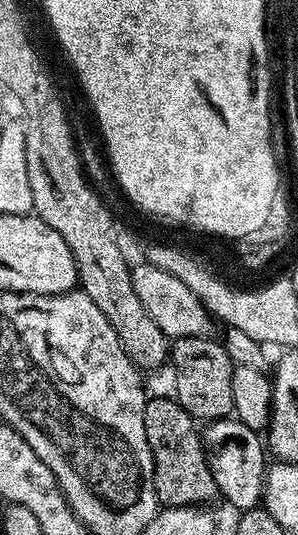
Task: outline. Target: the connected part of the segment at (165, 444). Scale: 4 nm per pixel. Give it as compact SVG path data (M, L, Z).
M150 395L143 410L143 430L147 430L147 446L151 446L153 481L158 505L166 508L179 506L208 505L208 500L217 500L219 493L215 478L205 456L205 442L199 431L198 421L179 406L172 395Z

